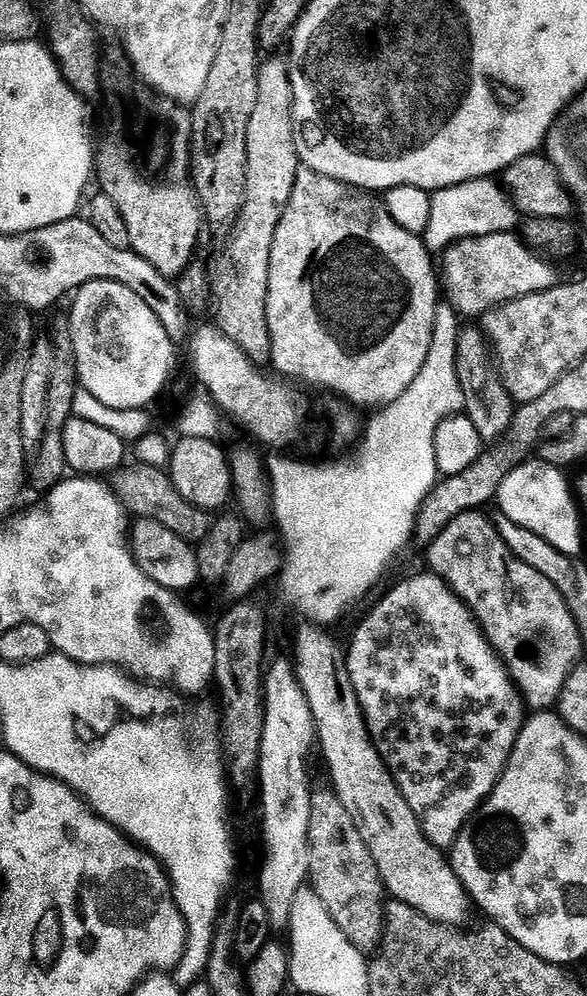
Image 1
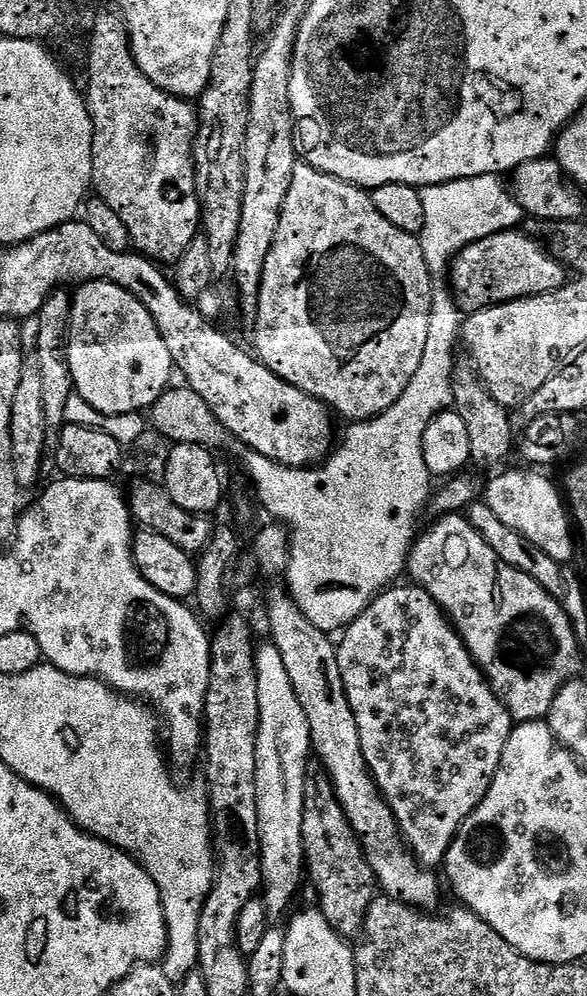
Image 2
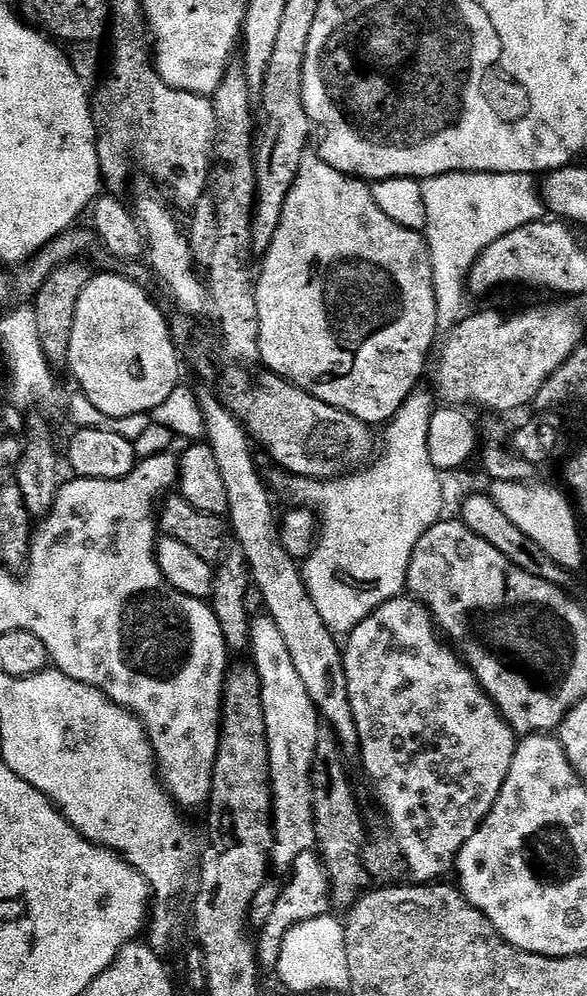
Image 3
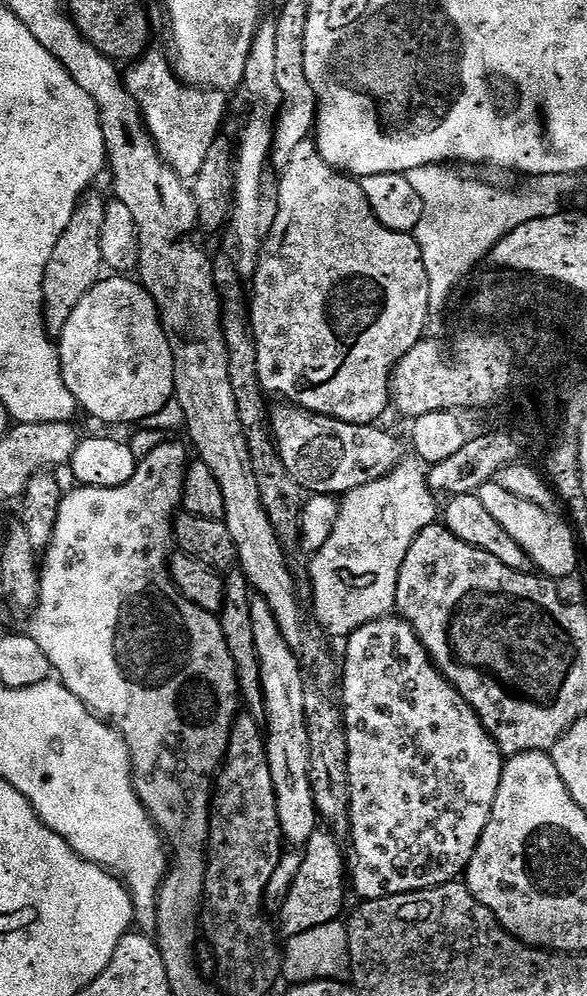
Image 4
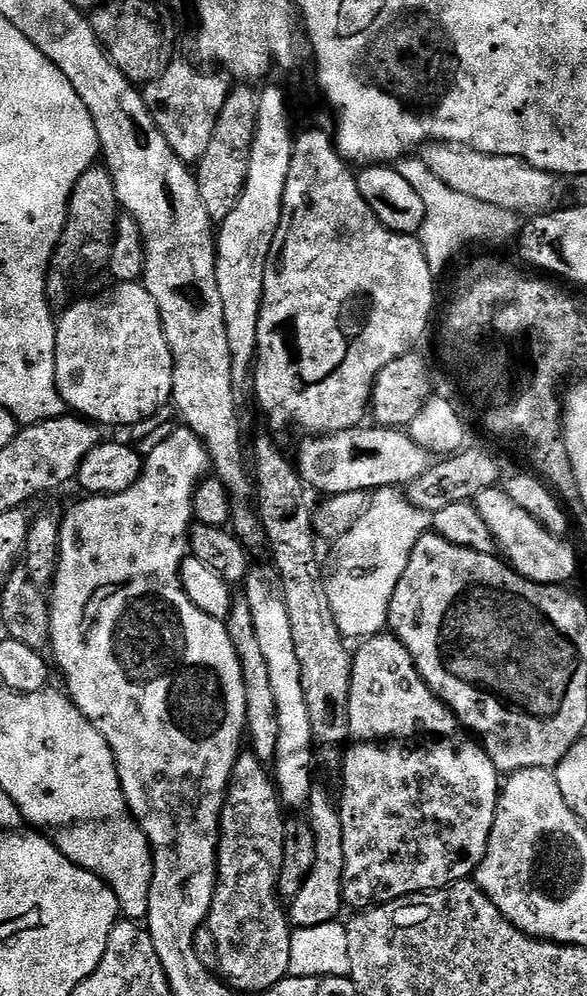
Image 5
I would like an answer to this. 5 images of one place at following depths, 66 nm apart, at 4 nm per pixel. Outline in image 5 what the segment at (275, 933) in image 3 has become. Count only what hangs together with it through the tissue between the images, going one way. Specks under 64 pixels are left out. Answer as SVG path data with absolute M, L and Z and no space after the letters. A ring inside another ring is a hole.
M313 783L312 793L306 805L306 819L312 823L314 830L314 866L310 866L310 874L306 882L302 882L302 890L287 905L289 921L296 928L322 926L339 921L340 908L344 903L344 847L342 846L342 818L337 797L326 785Z

